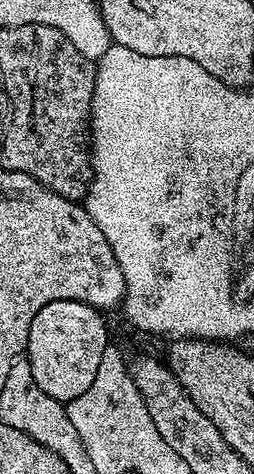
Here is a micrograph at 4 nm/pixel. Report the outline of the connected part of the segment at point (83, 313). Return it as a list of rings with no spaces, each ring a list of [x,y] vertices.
[[[77,300],[50,302],[34,314],[26,359],[30,374],[34,374],[34,382],[38,382],[39,388],[46,390],[50,398],[61,402],[73,400],[90,387],[90,382],[94,382],[102,354],[106,354],[110,347],[108,324],[100,316],[103,315],[97,309]]]

